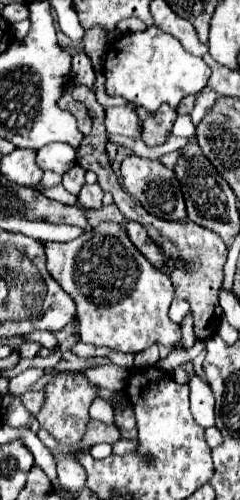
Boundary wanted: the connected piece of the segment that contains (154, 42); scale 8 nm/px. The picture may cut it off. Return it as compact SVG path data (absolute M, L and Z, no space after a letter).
M155 25L147 27L145 31L123 35L117 43L111 43L107 49L107 95L121 95L127 101L147 107L149 111L157 111L161 103L171 103L171 107L177 107L177 103L185 95L201 91L207 85L209 75L211 71L203 63L203 59L189 55L173 35L161 31Z

